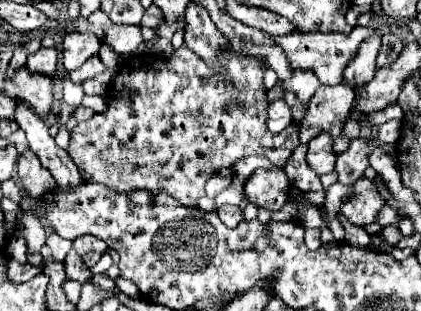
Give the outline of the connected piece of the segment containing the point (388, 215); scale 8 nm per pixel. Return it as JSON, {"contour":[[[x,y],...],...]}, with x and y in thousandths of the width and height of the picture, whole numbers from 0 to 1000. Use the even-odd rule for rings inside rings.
{"contour":[[[917,659],[917,672],[907,672],[907,685],[898,691],[898,717],[903,717],[907,730],[922,730],[922,723],[945,730],[945,685],[941,685],[926,659]]]}

